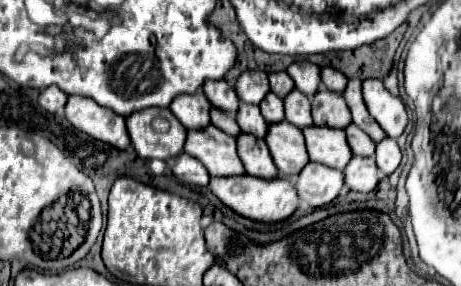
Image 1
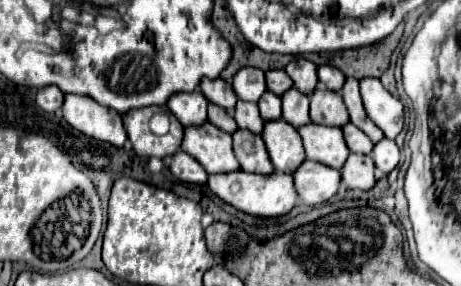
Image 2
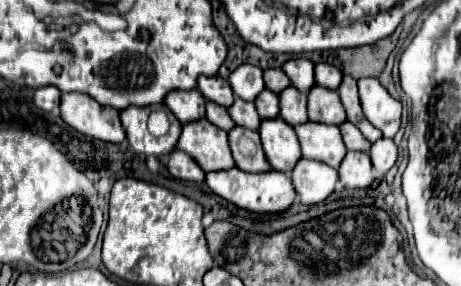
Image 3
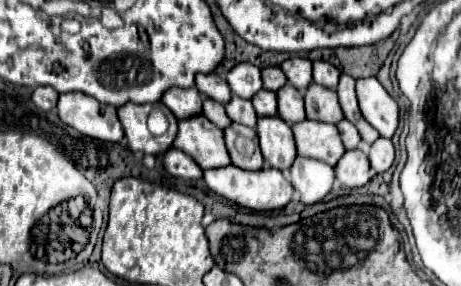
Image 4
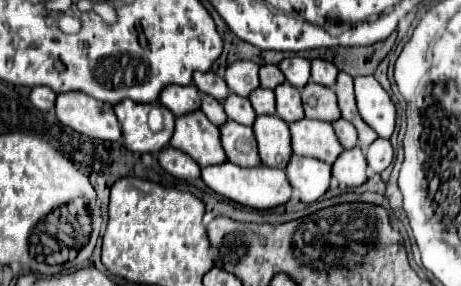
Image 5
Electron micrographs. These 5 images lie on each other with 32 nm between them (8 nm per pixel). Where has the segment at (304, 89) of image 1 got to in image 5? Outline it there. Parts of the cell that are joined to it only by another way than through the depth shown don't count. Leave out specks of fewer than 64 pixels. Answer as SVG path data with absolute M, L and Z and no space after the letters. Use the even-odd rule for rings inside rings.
M300 56L284 58L280 62L280 70L284 72L286 80L300 90L310 82L310 60L306 58L300 58Z

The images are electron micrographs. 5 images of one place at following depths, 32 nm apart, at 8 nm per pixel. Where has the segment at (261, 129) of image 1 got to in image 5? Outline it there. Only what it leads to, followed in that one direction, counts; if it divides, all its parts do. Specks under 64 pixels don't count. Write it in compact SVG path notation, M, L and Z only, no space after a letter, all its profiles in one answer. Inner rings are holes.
M230 94L228 100L224 102L224 110L226 110L230 120L234 120L238 124L244 124L244 126L254 126L256 112L254 112L250 100L244 100L236 94Z

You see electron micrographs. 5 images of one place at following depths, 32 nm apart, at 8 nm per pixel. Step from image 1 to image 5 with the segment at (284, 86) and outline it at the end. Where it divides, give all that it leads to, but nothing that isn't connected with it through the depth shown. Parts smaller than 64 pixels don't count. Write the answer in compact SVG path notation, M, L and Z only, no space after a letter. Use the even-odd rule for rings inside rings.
M266 64L266 66L262 66L262 68L260 68L260 82L262 82L262 86L264 86L264 88L274 90L276 86L284 84L284 82L286 82L286 78L284 78L284 74L280 72L280 68L278 68L278 66L274 66L274 64Z

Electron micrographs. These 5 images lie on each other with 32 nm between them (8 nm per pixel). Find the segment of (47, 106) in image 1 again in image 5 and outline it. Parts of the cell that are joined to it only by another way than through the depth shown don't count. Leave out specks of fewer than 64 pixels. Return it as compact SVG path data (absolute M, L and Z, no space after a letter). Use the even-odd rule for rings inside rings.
M36 86L30 94L30 100L38 110L50 110L56 104L56 92L48 86Z

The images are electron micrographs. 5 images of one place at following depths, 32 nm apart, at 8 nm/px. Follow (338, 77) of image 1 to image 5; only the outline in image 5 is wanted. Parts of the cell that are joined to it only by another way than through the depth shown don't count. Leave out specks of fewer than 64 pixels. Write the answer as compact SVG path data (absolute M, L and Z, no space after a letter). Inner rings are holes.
M312 60L312 80L322 86L334 86L338 76L338 68L326 60Z

